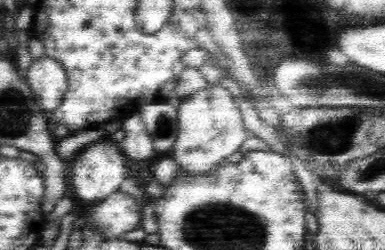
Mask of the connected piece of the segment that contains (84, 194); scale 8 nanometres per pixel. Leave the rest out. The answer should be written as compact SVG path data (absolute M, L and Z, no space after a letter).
M109 136L100 138L79 152L69 173L78 200L81 200L85 206L92 206L119 191L120 184L126 178L126 156L120 143L112 141Z

